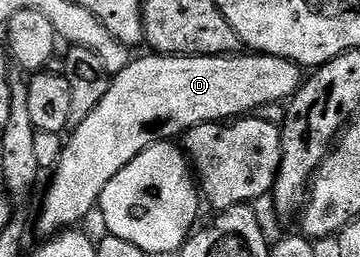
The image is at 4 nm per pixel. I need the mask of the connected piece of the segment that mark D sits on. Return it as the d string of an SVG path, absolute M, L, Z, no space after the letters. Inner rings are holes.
M150 52L147 55L147 58L135 57L119 74L111 77L108 92L104 92L104 100L100 100L100 104L96 104L96 108L92 108L92 112L88 112L87 119L73 127L74 135L70 139L69 137L65 139L62 154L59 156L57 165L52 170L54 179L51 180L50 187L46 190L46 199L42 202L42 215L38 218L38 230L42 234L46 234L42 236L57 236L71 228L77 227L79 225L77 222L82 222L90 213L95 213L98 201L108 184L108 180L112 180L112 176L116 176L116 172L120 172L128 164L132 164L132 160L136 160L136 156L140 156L140 152L144 152L144 148L148 148L153 142L177 139L177 134L178 137L185 135L186 131L193 128L193 126L199 126L205 122L225 122L249 115L251 112L261 111L258 110L261 106L270 106L273 102L283 101L282 103L285 103L293 98L294 93L298 91L298 87L304 81L303 67L297 66L296 63L290 62L286 58L277 58L271 54L250 52L247 53L247 58L242 55L242 52L232 54L194 54L193 56L167 56Z

